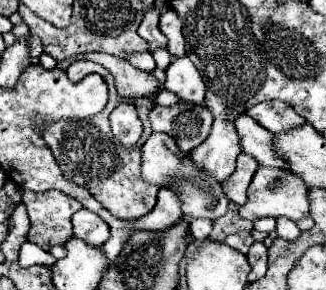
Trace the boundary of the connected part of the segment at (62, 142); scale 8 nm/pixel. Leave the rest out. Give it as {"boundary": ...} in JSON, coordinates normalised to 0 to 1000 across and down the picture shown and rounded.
{"boundary":[[[261,207],[230,210],[230,221],[218,221],[206,234],[206,262],[218,283],[242,283],[285,248],[307,255],[328,286],[331,355],[322,372],[273,414],[175,414],[169,428],[138,428],[138,441],[126,428],[113,448],[120,448],[126,476],[138,483],[138,497],[150,503],[150,517],[163,524],[163,538],[169,538],[175,566],[187,572],[206,621],[273,648],[273,662],[347,745],[359,745],[371,759],[408,759],[408,752],[426,752],[426,745],[469,724],[469,710],[482,697],[482,662],[488,662],[482,634],[457,634],[433,607],[433,503],[445,497],[445,483],[469,455],[463,421],[457,421],[457,386],[475,359],[457,338],[426,338],[426,345],[414,338],[408,345],[408,359],[420,359],[420,372],[433,372],[439,462],[433,462],[433,483],[408,503],[408,517],[383,524],[383,510],[371,510],[371,497],[359,497],[359,483],[347,476],[347,462],[334,448],[334,397],[356,369],[356,307],[347,262],[316,228]]]}

